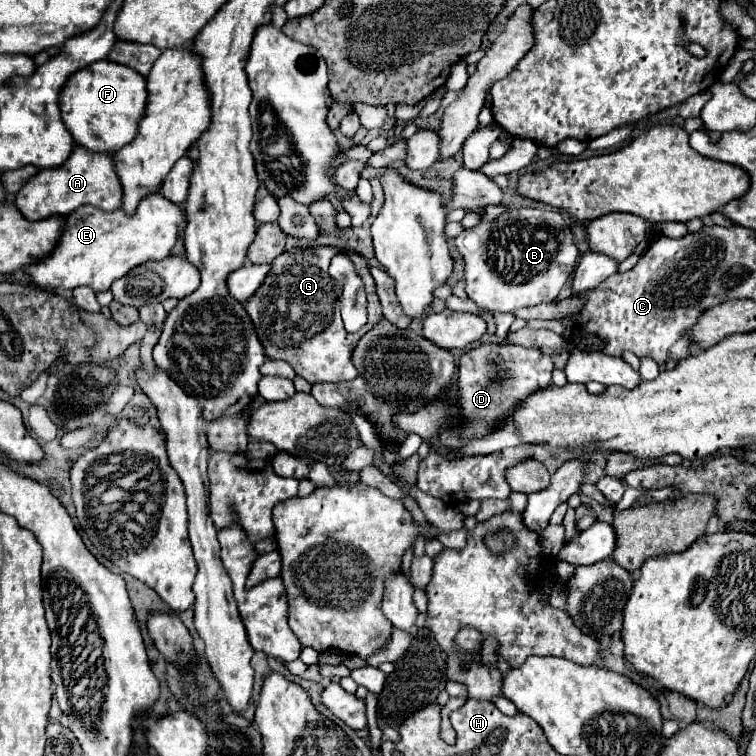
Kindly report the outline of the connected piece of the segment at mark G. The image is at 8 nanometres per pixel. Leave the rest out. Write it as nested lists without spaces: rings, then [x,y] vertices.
[[[313,246],[313,248],[293,248],[283,252],[273,264],[269,274],[265,276],[265,284],[261,290],[245,302],[245,310],[261,338],[261,346],[265,346],[265,356],[271,360],[283,360],[293,366],[297,376],[305,378],[309,384],[317,382],[343,382],[357,378],[357,368],[351,362],[351,354],[373,324],[383,316],[379,296],[375,292],[375,282],[369,272],[369,262],[357,254],[349,252],[355,260],[357,274],[365,282],[367,302],[369,302],[369,320],[363,330],[355,334],[347,334],[341,322],[339,312],[331,312],[329,308],[329,260],[337,248],[331,246]]]

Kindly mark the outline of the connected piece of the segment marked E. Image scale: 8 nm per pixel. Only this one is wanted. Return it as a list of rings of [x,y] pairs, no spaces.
[[[161,194],[145,196],[133,216],[127,216],[123,210],[105,212],[93,206],[81,206],[65,216],[65,230],[53,254],[33,266],[25,266],[23,272],[29,274],[31,284],[41,290],[73,290],[77,286],[89,286],[95,292],[109,290],[111,284],[131,268],[169,256],[183,220],[185,212]]]

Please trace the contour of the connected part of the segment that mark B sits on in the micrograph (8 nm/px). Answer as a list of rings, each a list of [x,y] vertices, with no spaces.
[[[523,208],[501,214],[489,224],[477,224],[455,240],[457,252],[465,260],[465,292],[469,300],[473,300],[479,308],[489,312],[511,312],[515,308],[537,306],[543,302],[553,302],[569,276],[573,274],[575,260],[579,256],[577,246],[573,244],[573,234],[567,218],[557,210],[539,210],[539,208]]]

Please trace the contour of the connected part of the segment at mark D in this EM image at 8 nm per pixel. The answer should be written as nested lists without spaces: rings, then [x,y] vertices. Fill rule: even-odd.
[[[479,344],[473,350],[465,352],[461,356],[459,378],[457,378],[457,392],[461,398],[459,404],[461,404],[461,414],[465,420],[461,428],[463,434],[467,438],[481,438],[481,436],[491,434],[491,426],[495,426],[495,422],[501,420],[505,414],[511,414],[513,406],[517,406],[519,400],[551,384],[551,370],[553,370],[551,356],[541,352],[539,348],[523,348],[523,346],[509,346],[509,344]]]

